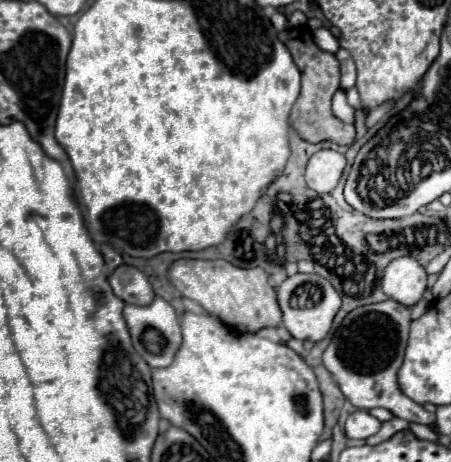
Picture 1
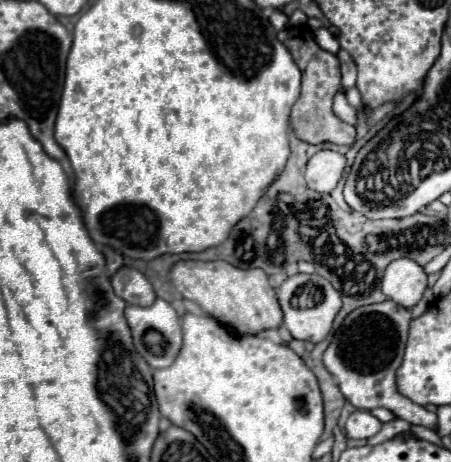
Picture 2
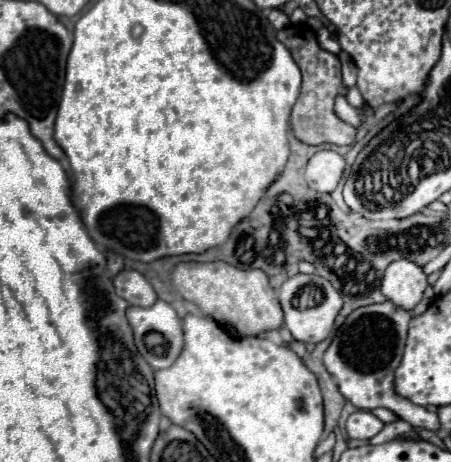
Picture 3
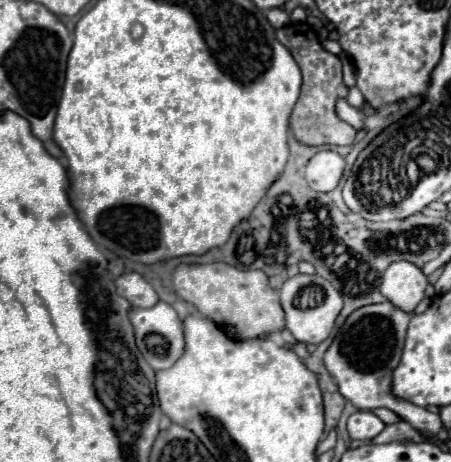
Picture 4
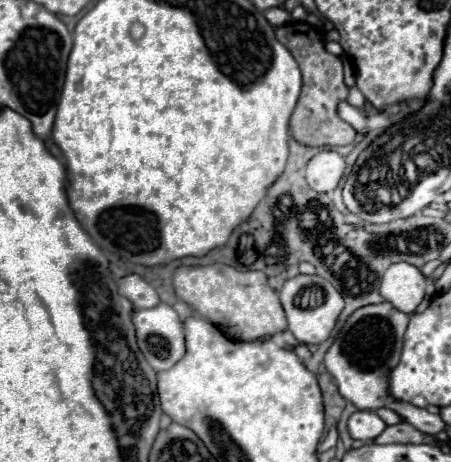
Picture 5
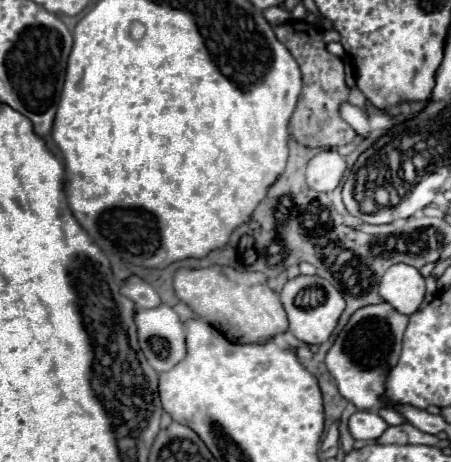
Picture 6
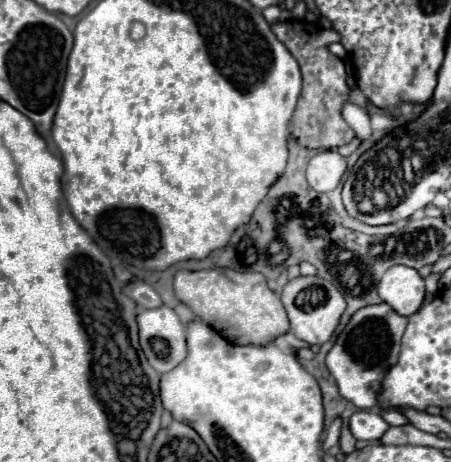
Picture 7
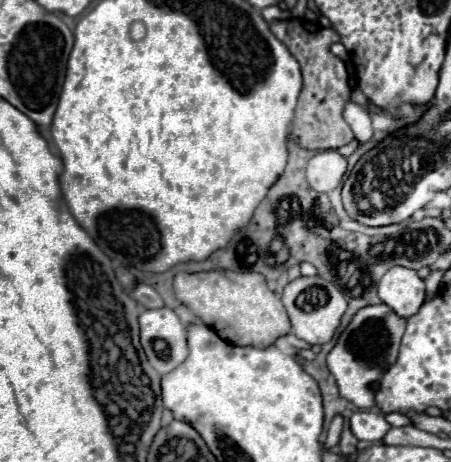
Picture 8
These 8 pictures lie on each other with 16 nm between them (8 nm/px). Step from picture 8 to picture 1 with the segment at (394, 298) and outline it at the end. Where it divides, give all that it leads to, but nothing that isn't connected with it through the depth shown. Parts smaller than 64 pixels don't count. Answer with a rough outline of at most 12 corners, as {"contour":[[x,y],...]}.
{"contour":[[408,256],[392,260],[382,292],[412,308],[426,290],[426,272]]}

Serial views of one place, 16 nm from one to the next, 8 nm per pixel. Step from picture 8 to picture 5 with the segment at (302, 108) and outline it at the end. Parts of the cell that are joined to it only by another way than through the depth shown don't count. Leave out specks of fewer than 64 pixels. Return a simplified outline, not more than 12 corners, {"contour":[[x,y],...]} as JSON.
{"contour":[[308,22],[274,28],[302,72],[290,118],[304,146],[344,146],[354,128],[338,116],[348,98],[340,40]]}

